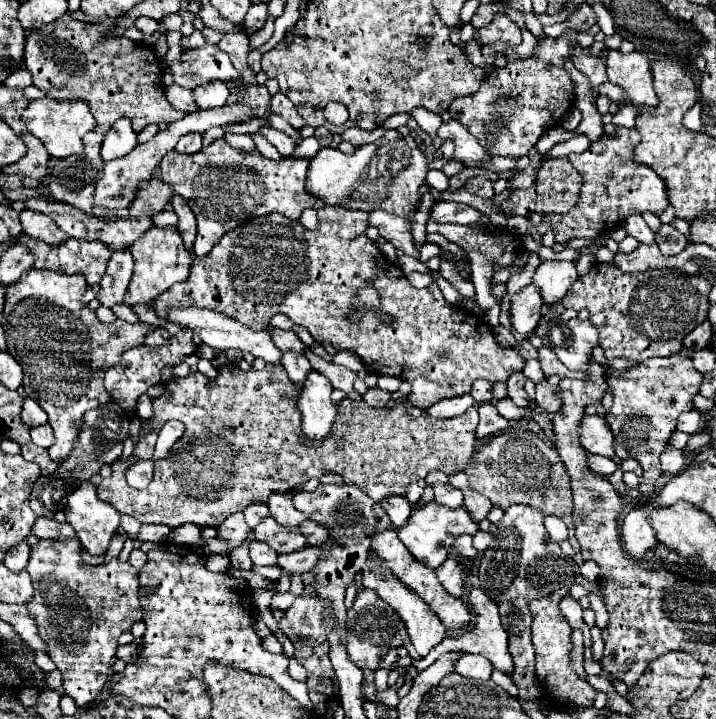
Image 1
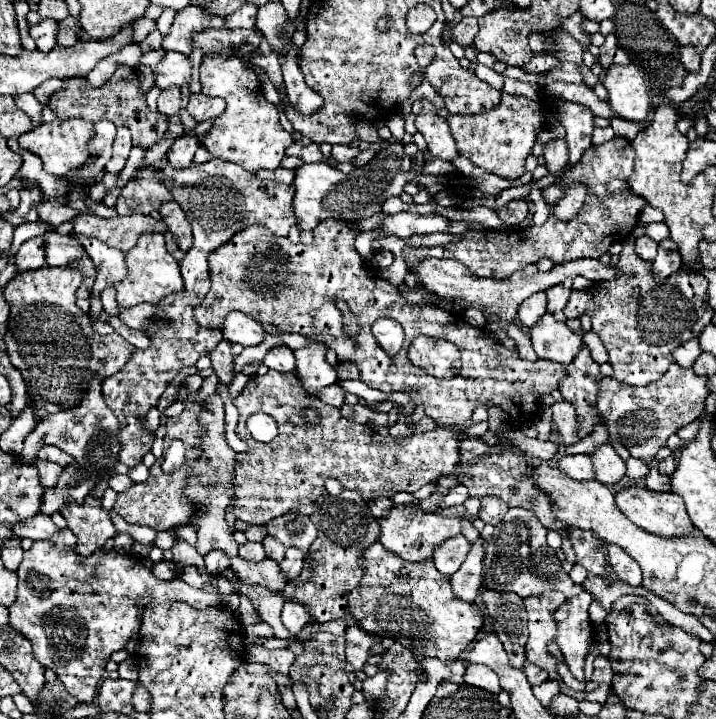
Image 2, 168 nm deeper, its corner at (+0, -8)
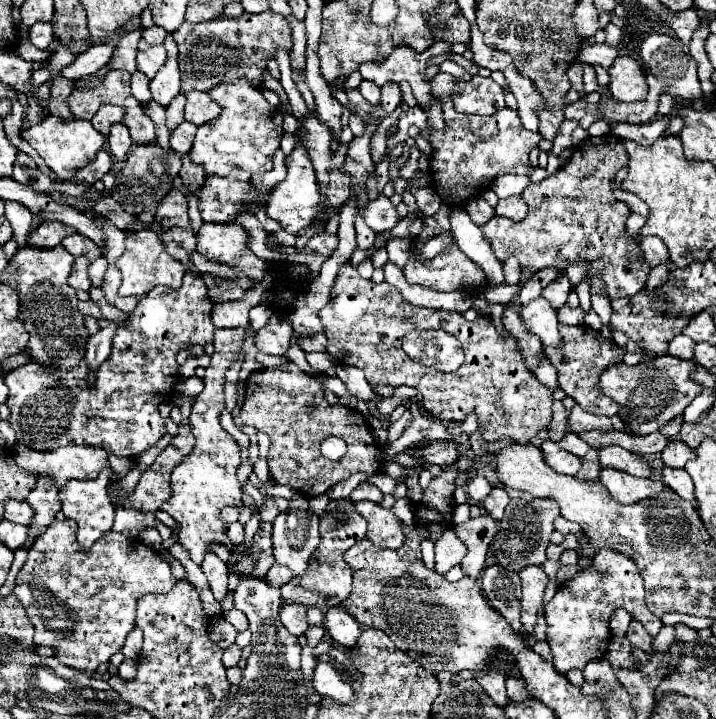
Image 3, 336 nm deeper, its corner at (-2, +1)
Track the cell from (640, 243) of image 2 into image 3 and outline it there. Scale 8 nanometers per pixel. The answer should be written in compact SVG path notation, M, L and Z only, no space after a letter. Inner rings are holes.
M648 236L648 238L642 238L642 250L644 250L644 256L648 260L650 266L660 266L660 264L666 264L668 266L668 248L666 244L656 238L656 236Z

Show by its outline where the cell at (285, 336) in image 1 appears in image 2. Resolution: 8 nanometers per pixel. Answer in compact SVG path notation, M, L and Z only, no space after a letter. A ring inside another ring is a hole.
M230 313L226 317L226 325L222 327L222 333L224 333L226 341L240 343L244 347L260 345L266 337L264 327L256 319L248 317L244 313Z

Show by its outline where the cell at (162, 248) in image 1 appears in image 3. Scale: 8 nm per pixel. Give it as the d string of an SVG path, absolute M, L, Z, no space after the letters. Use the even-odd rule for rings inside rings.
M140 230L140 232L130 232L126 236L126 248L124 254L116 260L120 272L122 272L122 286L118 290L120 296L144 296L148 294L154 286L168 286L168 288L180 288L182 278L184 278L184 266L178 260L172 260L168 252L164 250L164 244L160 242L160 236L152 230Z

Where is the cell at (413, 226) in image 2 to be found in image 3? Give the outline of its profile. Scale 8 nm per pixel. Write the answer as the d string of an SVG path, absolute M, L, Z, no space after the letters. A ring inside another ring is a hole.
M380 194L376 200L372 200L366 210L364 210L364 222L374 230L374 232L384 232L390 230L398 224L398 214L394 204Z

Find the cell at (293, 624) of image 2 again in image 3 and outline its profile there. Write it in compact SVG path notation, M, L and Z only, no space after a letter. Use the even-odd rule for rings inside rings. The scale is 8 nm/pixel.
M284 604L280 612L280 620L286 626L290 634L302 636L308 628L308 618L306 618L306 606L300 604Z

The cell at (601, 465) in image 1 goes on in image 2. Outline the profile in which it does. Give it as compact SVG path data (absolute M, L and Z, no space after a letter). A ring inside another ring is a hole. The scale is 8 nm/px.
M566 455L560 457L558 461L558 469L562 469L568 477L576 479L576 481L586 481L586 479L594 479L594 467L588 455Z

